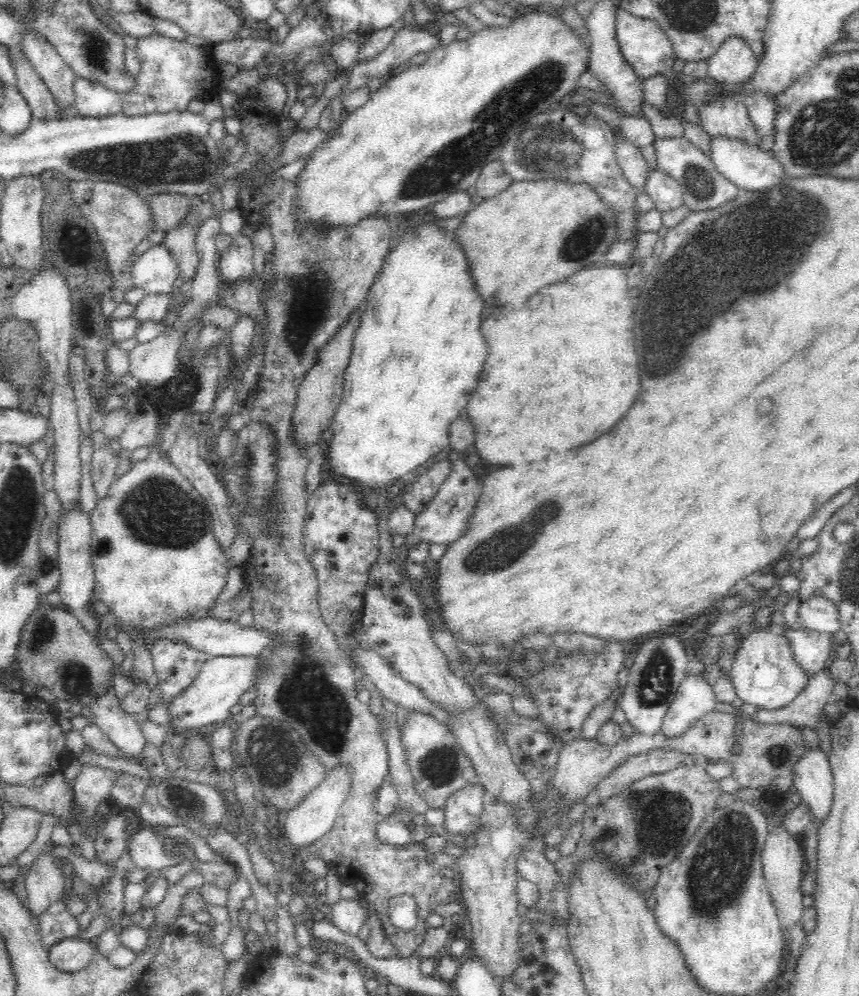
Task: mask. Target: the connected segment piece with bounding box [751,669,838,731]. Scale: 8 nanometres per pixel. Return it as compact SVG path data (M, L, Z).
M827 669L812 673L803 691L786 706L776 710L760 709L753 714L752 720L763 724L792 724L797 727L810 726L815 731L821 721L828 721L823 707L834 699L834 677Z

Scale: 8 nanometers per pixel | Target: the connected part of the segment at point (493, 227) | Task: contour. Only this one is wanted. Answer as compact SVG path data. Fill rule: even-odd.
M545 178L525 181L512 181L502 192L484 199L482 204L478 204L466 212L460 226L456 228L457 240L465 246L467 254L469 254L469 262L474 273L474 281L477 282L477 288L481 292L481 296L485 300L490 300L494 304L502 304L502 302L526 302L526 298L530 294L534 294L534 290L540 290L542 286L550 284L550 282L560 282L562 278L568 278L570 274L574 274L576 270L584 268L584 266L592 266L590 262L601 264L605 260L608 250L621 238L619 225L621 224L620 215L616 211L616 207L610 207L604 197L594 189L594 185L584 183L582 181L570 181L570 179Z

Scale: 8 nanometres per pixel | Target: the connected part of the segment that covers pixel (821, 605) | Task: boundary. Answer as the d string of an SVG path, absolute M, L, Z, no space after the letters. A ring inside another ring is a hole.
M813 595L798 606L797 622L803 630L834 633L841 628L839 610L822 595Z

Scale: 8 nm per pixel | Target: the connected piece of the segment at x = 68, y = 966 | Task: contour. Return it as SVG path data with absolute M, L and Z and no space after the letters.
M76 935L66 937L47 948L49 961L59 972L73 973L87 967L95 953L92 940Z

